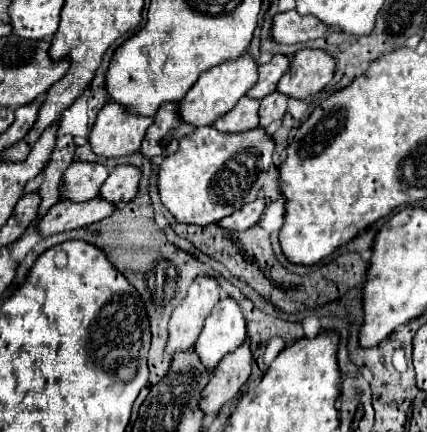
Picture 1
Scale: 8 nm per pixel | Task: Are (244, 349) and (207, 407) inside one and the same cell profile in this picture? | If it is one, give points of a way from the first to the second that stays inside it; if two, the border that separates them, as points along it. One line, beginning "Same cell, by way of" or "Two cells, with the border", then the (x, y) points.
Same cell, by way of (219, 388)

